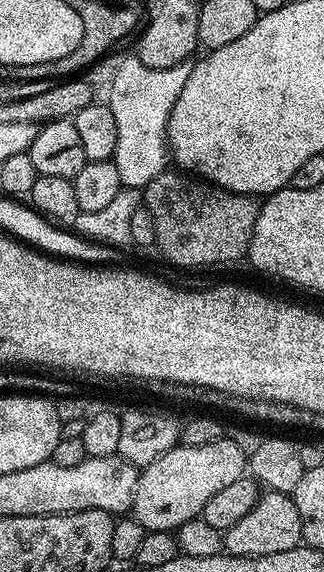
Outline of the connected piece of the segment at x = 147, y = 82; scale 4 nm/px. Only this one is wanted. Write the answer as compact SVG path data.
M132 57L122 60L120 68L113 73L112 88L108 91L106 102L114 113L115 124L118 125L114 162L121 188L143 189L169 166L170 113L174 109L174 101L178 101L178 93L182 93L182 85L186 85L186 77L190 77L191 72L192 63L188 61L173 67L156 69L146 65L138 57Z

